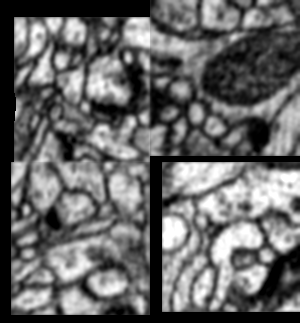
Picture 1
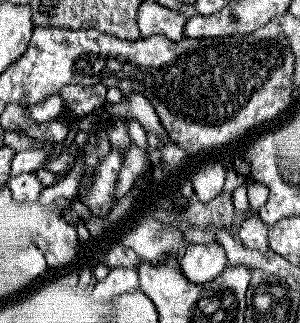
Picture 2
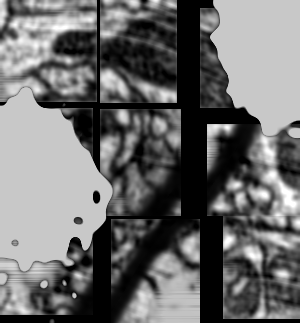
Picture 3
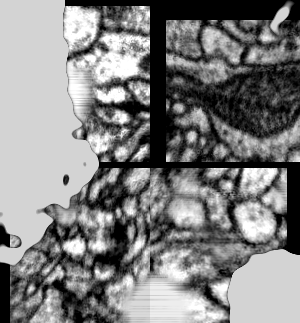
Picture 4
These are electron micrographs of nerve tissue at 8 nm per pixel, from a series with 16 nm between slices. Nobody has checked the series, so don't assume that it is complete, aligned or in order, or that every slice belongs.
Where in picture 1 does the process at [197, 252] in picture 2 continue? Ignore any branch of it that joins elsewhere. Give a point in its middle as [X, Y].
[109, 284]

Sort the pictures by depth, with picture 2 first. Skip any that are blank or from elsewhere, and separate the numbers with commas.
2, 4, 3, 1

